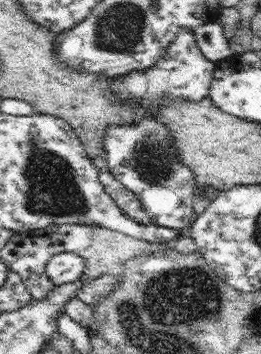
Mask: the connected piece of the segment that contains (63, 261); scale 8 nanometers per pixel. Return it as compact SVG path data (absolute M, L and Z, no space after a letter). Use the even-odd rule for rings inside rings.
M73 252L53 255L45 267L55 286L77 282L86 273L85 260Z

